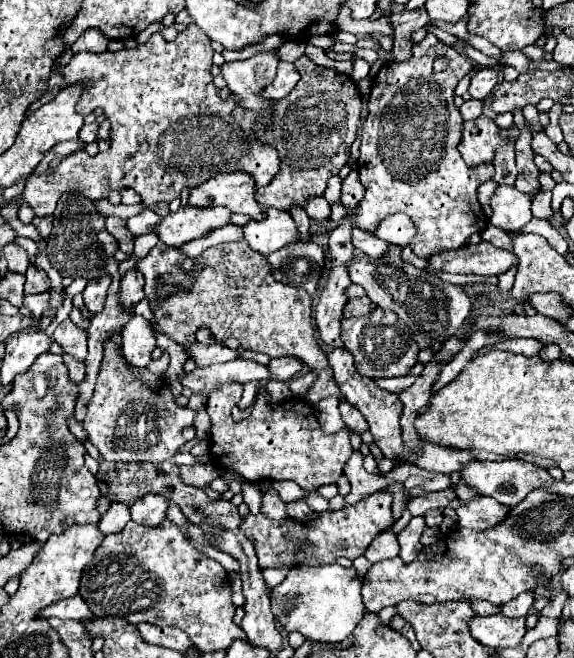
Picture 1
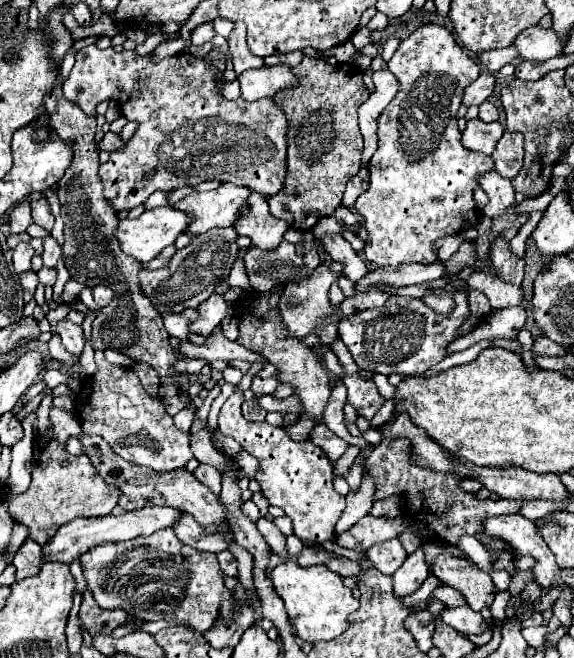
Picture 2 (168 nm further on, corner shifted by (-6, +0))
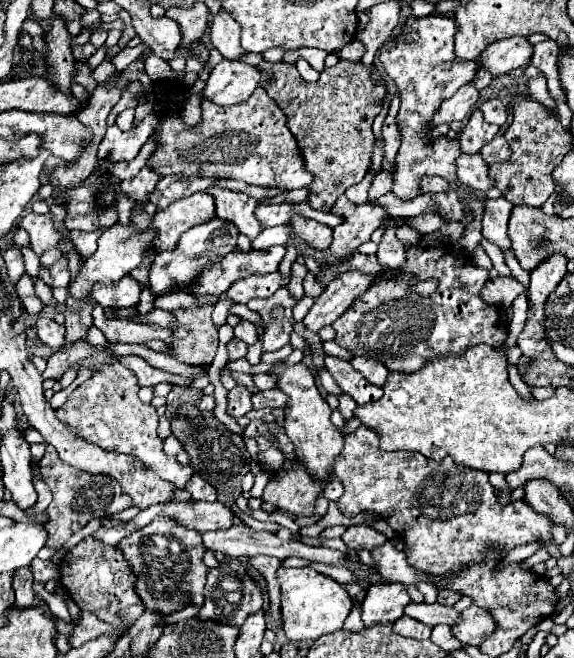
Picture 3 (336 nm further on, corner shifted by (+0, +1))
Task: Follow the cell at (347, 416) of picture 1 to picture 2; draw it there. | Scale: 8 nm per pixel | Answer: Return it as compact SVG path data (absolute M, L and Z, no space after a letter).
M336 339L330 349L336 353L342 369L344 369L344 385L348 389L348 403L352 403L358 411L358 415L362 415L364 419L372 419L376 415L376 411L382 407L382 403L386 401L378 387L374 385L372 379L364 379L360 375L360 367L352 361L352 355L344 349L344 343L340 339Z

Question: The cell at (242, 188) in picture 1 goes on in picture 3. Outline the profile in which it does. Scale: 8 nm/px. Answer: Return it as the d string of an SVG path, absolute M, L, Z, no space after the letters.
M196 192L180 198L168 208L156 212L152 224L158 230L158 240L154 246L158 250L172 250L178 244L180 234L210 218L214 218L214 198L208 192Z

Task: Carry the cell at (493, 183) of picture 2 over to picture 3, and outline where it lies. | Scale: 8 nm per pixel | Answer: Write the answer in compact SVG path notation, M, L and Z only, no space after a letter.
M462 154L458 160L458 180L462 186L474 192L488 192L494 188L494 180L490 180L488 164L480 154Z

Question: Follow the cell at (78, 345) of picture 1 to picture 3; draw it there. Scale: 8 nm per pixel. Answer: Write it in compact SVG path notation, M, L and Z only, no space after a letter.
M48 316L38 318L36 330L38 330L40 342L46 344L46 346L50 346L50 348L54 348L54 350L58 350L58 348L62 348L62 346L66 344L66 336L64 336L64 330L66 330L66 328L64 328L62 324L56 324L56 322L54 322L52 318L48 318Z

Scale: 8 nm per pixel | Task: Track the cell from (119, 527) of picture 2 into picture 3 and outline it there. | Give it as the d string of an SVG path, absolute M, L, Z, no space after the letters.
M204 500L168 502L162 506L160 514L172 520L178 520L178 524L190 530L198 530L198 532L232 526L232 510L228 510L220 502L204 502Z

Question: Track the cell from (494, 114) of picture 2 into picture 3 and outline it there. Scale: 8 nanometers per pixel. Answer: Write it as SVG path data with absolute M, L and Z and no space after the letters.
M486 100L480 110L484 114L484 120L490 124L502 126L506 122L506 106L500 100Z

